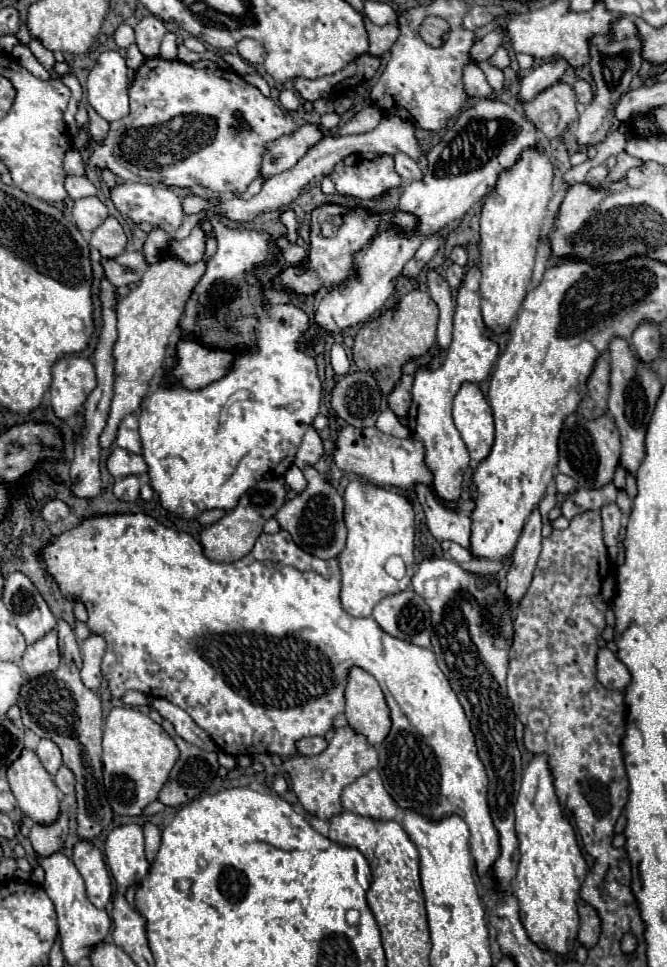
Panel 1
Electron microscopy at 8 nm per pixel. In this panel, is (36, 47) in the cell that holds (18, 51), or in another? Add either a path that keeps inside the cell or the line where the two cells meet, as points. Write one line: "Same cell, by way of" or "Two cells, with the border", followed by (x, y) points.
Two cells, with the border (28, 46), (34, 57), (47, 69), (47, 73)

